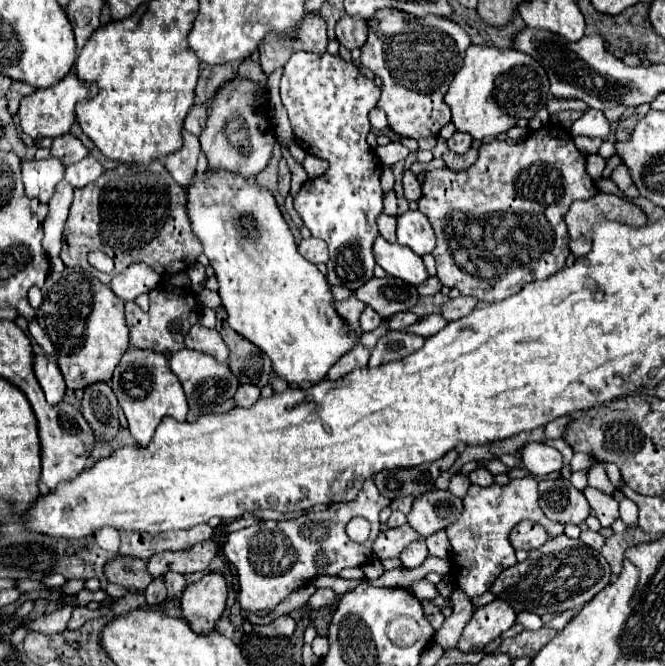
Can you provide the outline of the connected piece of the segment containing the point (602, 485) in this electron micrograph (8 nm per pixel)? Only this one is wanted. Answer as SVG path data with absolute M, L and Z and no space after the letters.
M597 464L589 468L589 486L597 488L597 490L601 490L605 494L615 494L617 492L615 486L611 484L611 480L607 478L605 468L603 466L597 466Z

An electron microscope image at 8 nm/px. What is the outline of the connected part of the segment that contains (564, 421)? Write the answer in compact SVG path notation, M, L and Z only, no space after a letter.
M569 415L557 418L553 422L549 422L544 427L544 435L546 439L556 439L563 436L572 421L572 417Z

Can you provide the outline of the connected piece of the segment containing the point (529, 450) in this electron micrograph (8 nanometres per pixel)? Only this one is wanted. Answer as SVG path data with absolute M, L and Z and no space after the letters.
M529 442L521 450L521 466L529 474L545 476L563 468L563 456L557 448L551 448L545 442Z

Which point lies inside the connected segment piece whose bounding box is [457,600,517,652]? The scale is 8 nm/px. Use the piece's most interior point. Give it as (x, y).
(490, 621)

